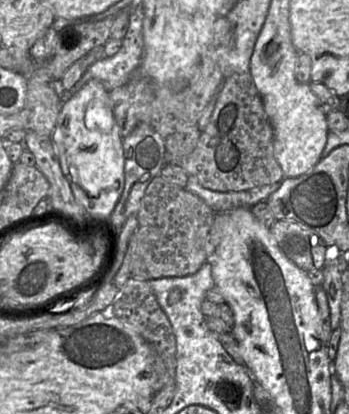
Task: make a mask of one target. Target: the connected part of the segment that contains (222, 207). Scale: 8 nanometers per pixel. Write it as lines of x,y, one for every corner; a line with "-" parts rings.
188,175
185,189
202,199
215,213
225,212
240,207
251,208
266,201
276,191
281,182
252,188
246,191
219,192
203,187
193,175

